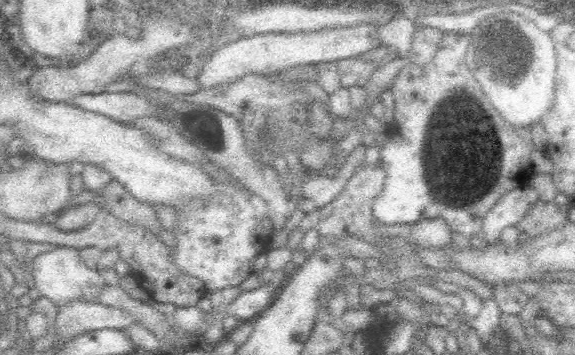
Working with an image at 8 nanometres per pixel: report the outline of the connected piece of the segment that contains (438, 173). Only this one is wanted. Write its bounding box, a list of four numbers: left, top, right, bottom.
[373,33,532,239]

